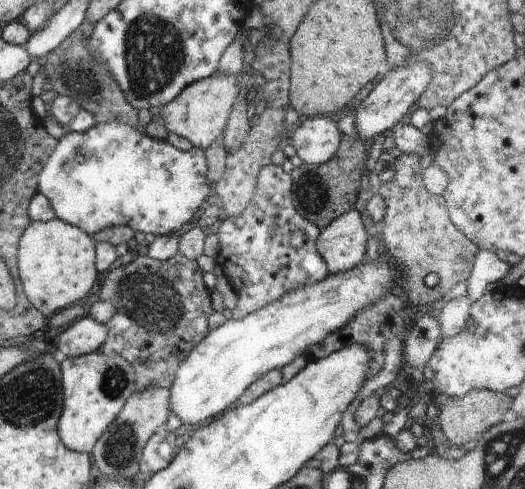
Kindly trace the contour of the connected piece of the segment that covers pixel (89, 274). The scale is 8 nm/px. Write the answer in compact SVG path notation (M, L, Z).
M57 217L46 222L32 221L18 243L18 274L25 297L31 305L49 318L63 309L75 306L79 300L83 299L97 281L95 245L95 241L88 233L83 233L78 227Z

